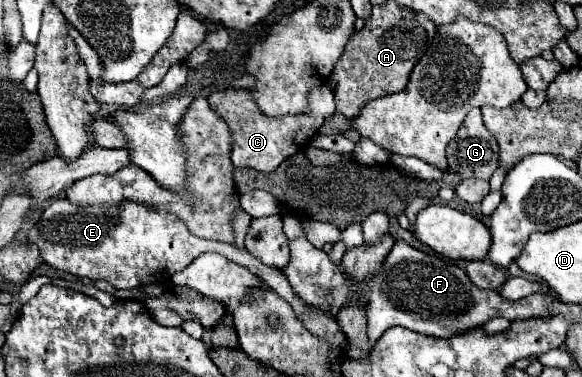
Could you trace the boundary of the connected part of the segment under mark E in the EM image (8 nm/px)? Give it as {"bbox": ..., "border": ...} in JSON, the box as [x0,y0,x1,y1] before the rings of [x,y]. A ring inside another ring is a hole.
{"bbox":[26,198,346,350],"border":[[[64,198],[50,202],[40,220],[32,230],[28,230],[26,240],[40,248],[42,258],[54,270],[64,270],[80,278],[106,280],[114,288],[136,288],[146,284],[168,284],[170,276],[184,270],[196,256],[204,252],[218,252],[228,260],[250,268],[266,286],[270,286],[278,296],[286,298],[294,308],[296,316],[302,316],[302,324],[318,338],[332,344],[336,350],[346,350],[346,336],[342,334],[338,322],[330,316],[322,316],[310,310],[290,288],[286,276],[280,270],[270,268],[254,260],[250,252],[236,248],[234,244],[202,240],[182,224],[180,218],[156,210],[146,204],[124,202],[118,206],[74,206]]]}

